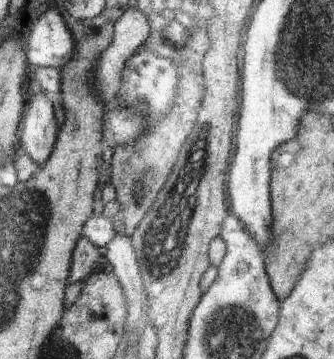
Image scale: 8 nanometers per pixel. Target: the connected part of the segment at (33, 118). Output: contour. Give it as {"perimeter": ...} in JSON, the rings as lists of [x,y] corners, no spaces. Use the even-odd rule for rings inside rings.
{"perimeter":[[[44,90],[35,93],[29,102],[28,112],[22,120],[22,136],[18,142],[21,151],[42,166],[54,149],[60,129],[55,120],[53,103],[46,98]]]}

